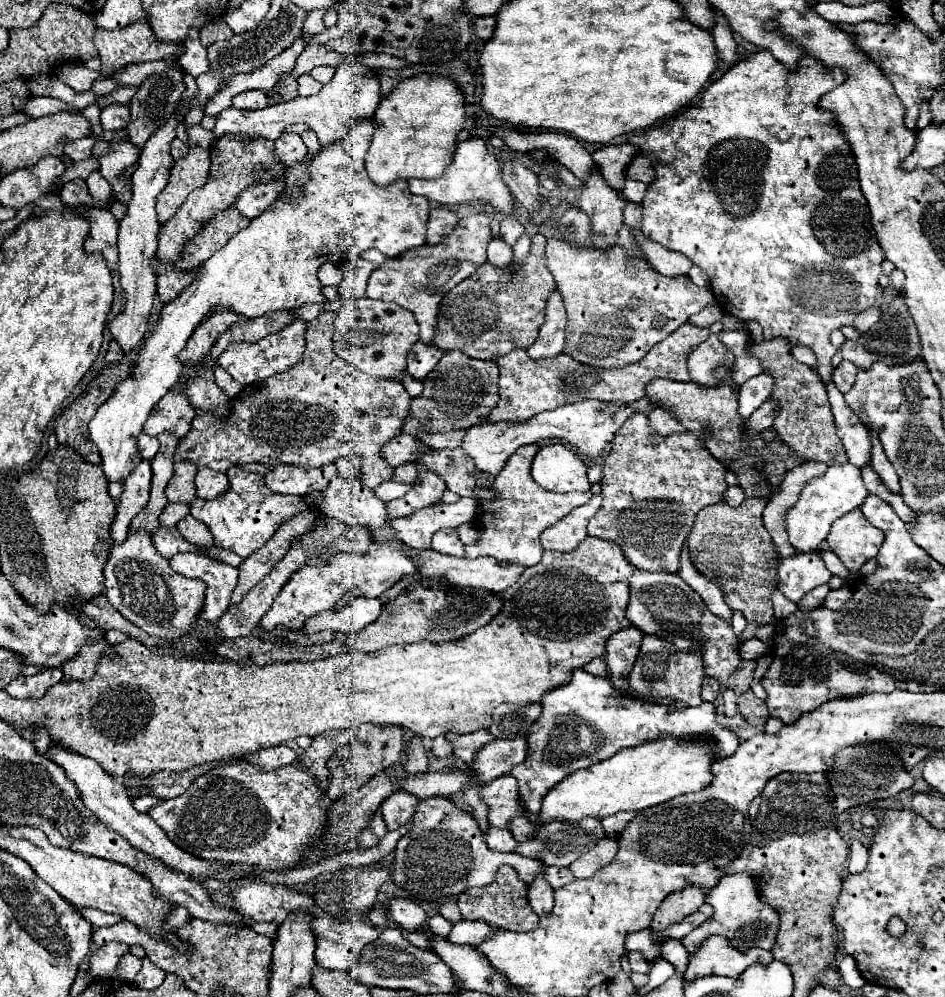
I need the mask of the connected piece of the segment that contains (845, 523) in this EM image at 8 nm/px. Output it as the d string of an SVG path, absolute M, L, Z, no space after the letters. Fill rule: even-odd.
M848 513L832 523L828 547L848 569L860 569L880 551L884 533L874 529L862 513Z

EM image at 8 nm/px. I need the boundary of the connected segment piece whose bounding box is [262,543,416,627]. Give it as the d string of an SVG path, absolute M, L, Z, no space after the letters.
M372 543L366 555L338 553L324 567L304 565L300 567L300 571L294 571L288 585L282 587L280 595L272 603L272 609L262 617L262 625L264 627L276 627L276 625L302 627L310 615L332 609L352 585L358 585L366 597L378 597L386 589L390 589L394 583L398 583L406 573L414 573L414 571L416 567L412 561L408 561L400 551L382 543Z

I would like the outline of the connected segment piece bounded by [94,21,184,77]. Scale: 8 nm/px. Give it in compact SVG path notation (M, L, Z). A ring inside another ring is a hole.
M136 21L128 27L122 29L114 29L114 31L106 31L106 29L96 29L94 35L94 45L98 49L98 57L102 61L100 71L104 73L104 77L112 77L112 73L124 65L136 63L136 61L156 61L156 59L170 59L170 57L178 57L184 53L180 43L160 43L156 39L156 35L152 35L152 29L148 25L148 21Z

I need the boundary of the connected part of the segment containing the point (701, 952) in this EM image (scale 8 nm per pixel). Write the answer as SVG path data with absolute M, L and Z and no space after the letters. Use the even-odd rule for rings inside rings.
M710 937L692 957L686 969L686 979L696 981L706 975L722 975L738 979L742 971L746 971L750 965L760 963L768 965L772 961L772 953L764 949L752 949L748 953L736 951L728 939L722 937Z

